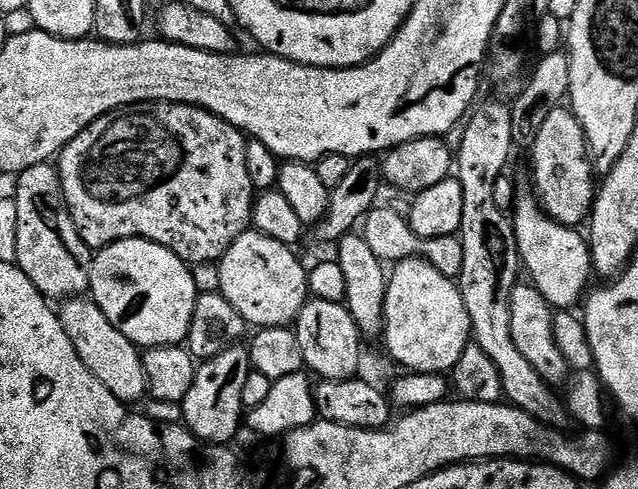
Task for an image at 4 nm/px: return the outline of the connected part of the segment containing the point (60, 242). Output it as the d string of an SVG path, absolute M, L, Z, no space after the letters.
M53 165L33 166L17 175L16 265L36 284L48 300L65 300L85 295L90 289L91 247L80 240L80 232L62 199L62 185Z

